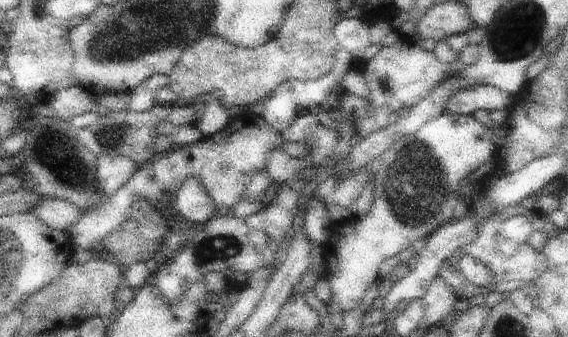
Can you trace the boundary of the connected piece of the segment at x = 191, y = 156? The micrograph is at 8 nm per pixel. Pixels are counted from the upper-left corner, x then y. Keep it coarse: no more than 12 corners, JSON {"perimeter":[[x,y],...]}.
{"perimeter":[[244,111],[214,137],[172,147],[126,185],[160,205],[198,179],[232,217],[274,151],[308,157]]}

